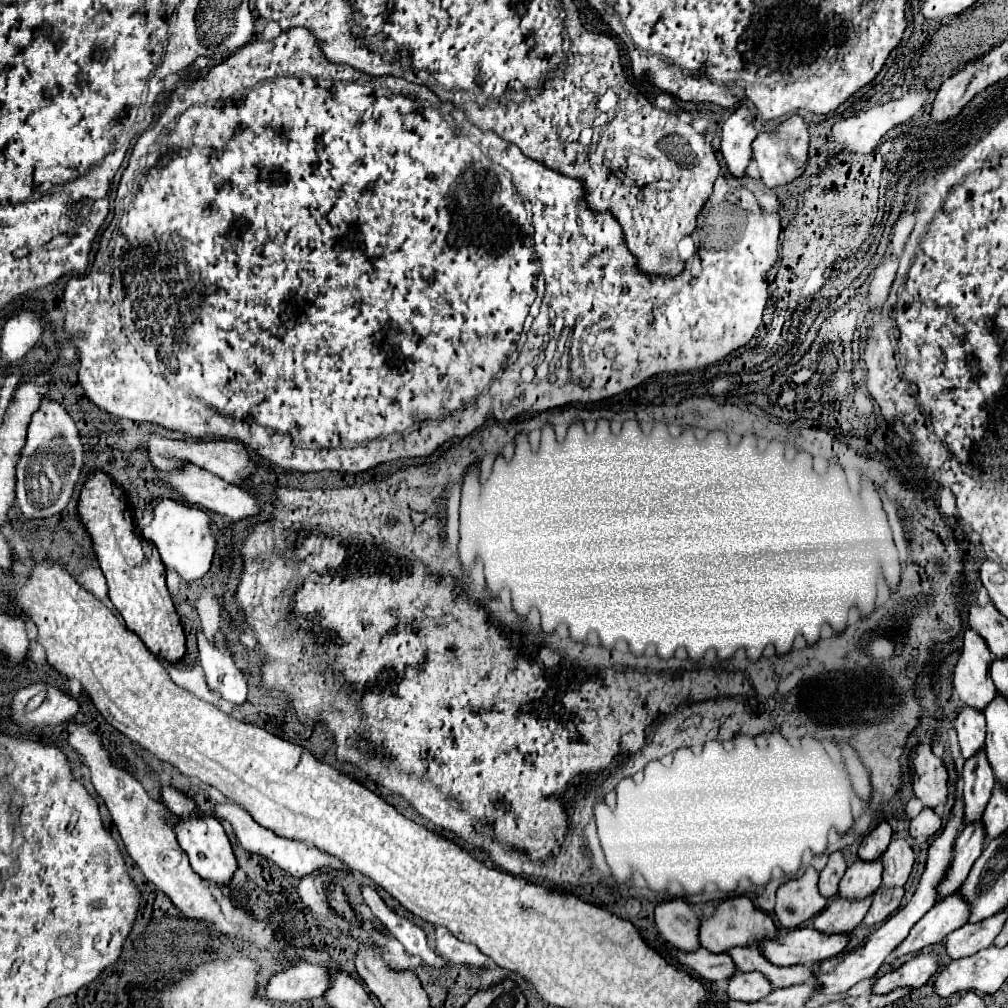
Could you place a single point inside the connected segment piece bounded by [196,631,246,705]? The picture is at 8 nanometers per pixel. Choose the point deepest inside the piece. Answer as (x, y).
(222, 676)

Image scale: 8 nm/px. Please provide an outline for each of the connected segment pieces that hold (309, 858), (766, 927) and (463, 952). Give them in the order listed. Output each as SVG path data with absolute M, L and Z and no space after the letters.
M220 803L220 805L216 805L216 815L218 815L220 819L226 819L226 821L232 825L236 837L240 839L240 843L242 843L242 847L244 847L246 851L256 853L256 855L262 855L262 857L266 857L266 859L272 859L280 869L288 871L292 877L298 877L298 879L300 879L300 877L304 877L304 875L308 875L308 873L314 873L316 869L322 869L322 867L334 867L334 869L340 869L340 871L348 871L348 867L346 867L342 861L338 861L336 857L328 857L328 855L320 853L318 849L308 849L308 847L306 847L304 843L300 843L300 841L292 841L292 839L274 835L270 829L258 825L258 823L250 817L250 813L244 811L244 809L240 809L238 805Z
M732 897L732 899L722 901L710 917L700 919L698 933L700 933L702 947L706 947L712 953L726 953L732 947L740 947L740 945L746 947L746 945L756 943L762 937L774 937L776 927L770 915L752 907L752 901L748 897Z
M436 927L436 953L458 965L484 965L488 957L476 945L456 939L448 929Z

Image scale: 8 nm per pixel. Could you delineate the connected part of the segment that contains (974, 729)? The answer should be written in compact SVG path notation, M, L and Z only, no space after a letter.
M964 707L960 709L960 715L954 721L956 733L958 733L958 743L962 749L962 757L974 757L980 749L984 749L984 739L986 739L986 721L984 715L978 713L976 709Z

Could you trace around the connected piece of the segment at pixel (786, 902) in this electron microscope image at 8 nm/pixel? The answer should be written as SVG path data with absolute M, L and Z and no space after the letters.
M808 867L798 879L792 879L778 887L776 893L776 917L786 929L800 927L804 921L812 919L826 907L826 899L818 893L818 871Z

